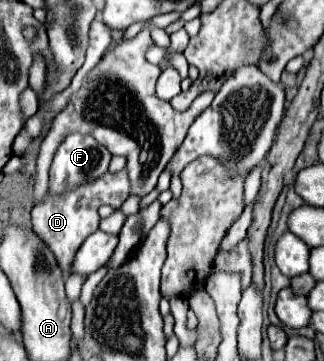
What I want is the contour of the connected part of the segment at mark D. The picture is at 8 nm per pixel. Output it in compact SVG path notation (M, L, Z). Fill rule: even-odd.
M124 168L116 174L104 172L104 176L92 180L92 182L80 184L80 188L62 192L62 196L46 194L44 200L32 208L32 228L54 252L64 274L68 274L68 268L70 268L72 258L76 254L76 248L80 248L80 244L92 232L98 230L98 222L100 222L98 208L102 204L110 204L112 208L120 208L124 204L124 200L130 196L130 190L132 188L130 188L130 180L128 180L128 172Z

